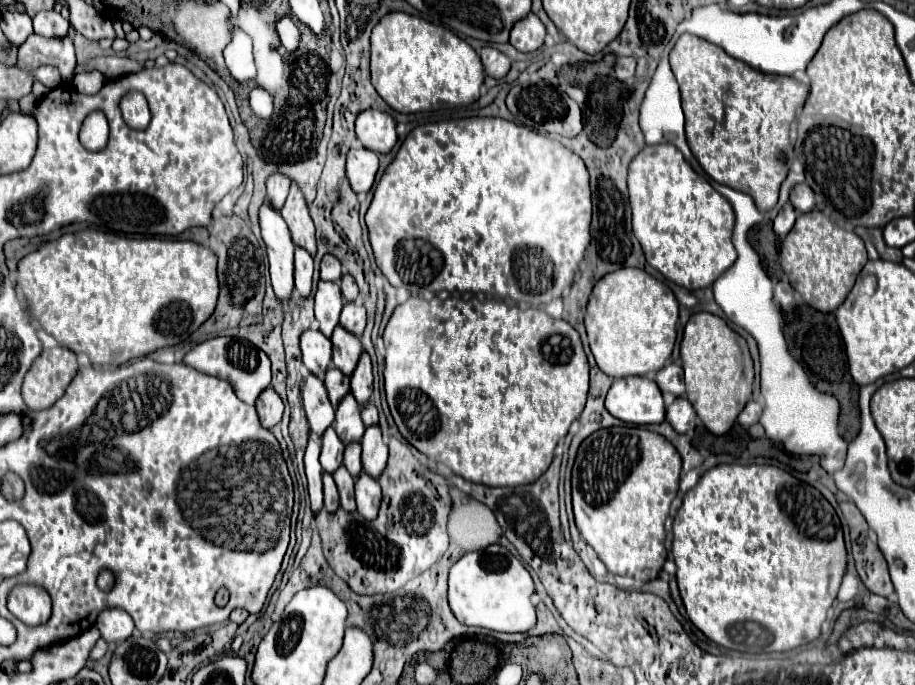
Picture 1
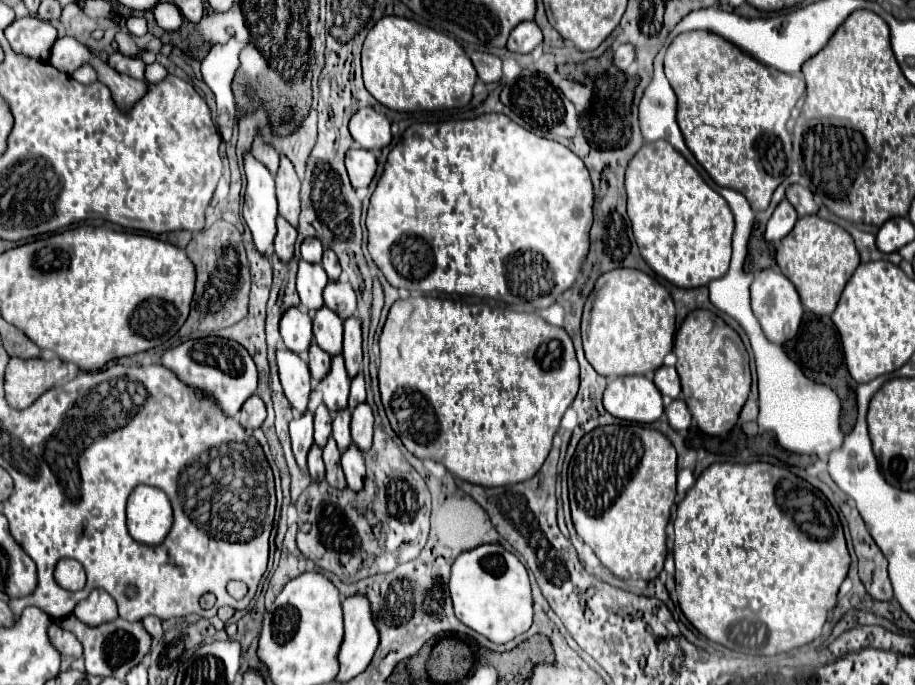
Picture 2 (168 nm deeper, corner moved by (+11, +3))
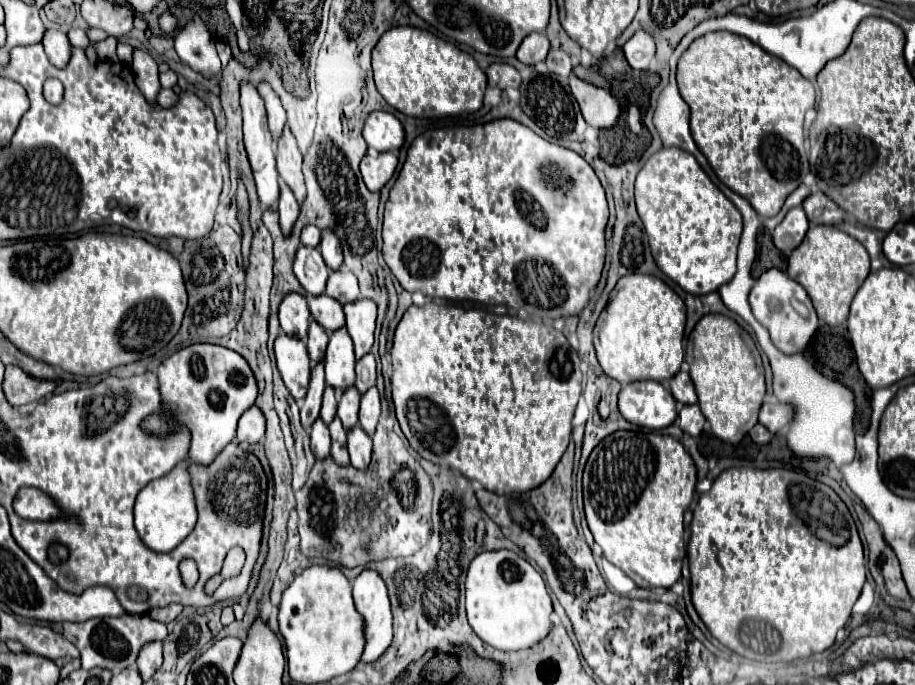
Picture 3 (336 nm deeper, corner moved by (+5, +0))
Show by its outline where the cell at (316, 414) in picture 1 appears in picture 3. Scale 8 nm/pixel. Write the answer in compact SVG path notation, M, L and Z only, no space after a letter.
M281 333L275 339L275 359L289 393L297 401L301 401L307 393L309 365L311 365L305 341L291 337L287 333Z

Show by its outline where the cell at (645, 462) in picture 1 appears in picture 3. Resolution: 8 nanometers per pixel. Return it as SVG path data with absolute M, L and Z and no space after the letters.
M615 431L613 435L605 437L593 449L593 453L589 455L589 461L587 461L585 471L583 471L583 501L585 501L585 515L587 515L589 529L595 537L595 543L603 549L605 559L609 559L613 565L623 569L637 583L637 587L649 587L649 589L663 587L663 589L669 589L681 579L681 567L683 567L683 559L685 559L683 519L685 519L685 511L689 509L689 505L693 501L695 485L697 485L697 467L695 467L691 455L683 449L683 445L679 441L675 441L669 435L659 435L659 433L653 433L653 431Z

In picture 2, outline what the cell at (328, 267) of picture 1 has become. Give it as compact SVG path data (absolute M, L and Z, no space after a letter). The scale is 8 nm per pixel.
M307 238L303 244L301 244L301 256L305 258L305 262L317 262L321 264L321 258L323 258L323 246L317 238Z

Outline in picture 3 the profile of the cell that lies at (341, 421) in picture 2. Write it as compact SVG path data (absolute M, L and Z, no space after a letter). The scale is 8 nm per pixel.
M355 387L347 389L347 393L341 393L337 415L341 417L341 421L343 421L343 427L345 427L345 429L351 429L351 427L357 423L359 399L361 399L361 393L359 393Z

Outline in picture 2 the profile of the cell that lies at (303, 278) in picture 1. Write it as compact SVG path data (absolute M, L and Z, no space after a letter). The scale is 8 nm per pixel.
M279 216L279 218L277 218L275 254L279 256L281 262L291 262L293 250L295 250L295 240L297 240L297 230L295 230L293 226L289 226L289 222Z

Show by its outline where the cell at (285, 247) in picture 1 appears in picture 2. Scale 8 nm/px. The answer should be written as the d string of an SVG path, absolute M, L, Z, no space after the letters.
M251 154L245 156L245 176L247 190L243 218L253 234L255 248L269 256L273 252L273 238L277 236L277 200L273 176Z

